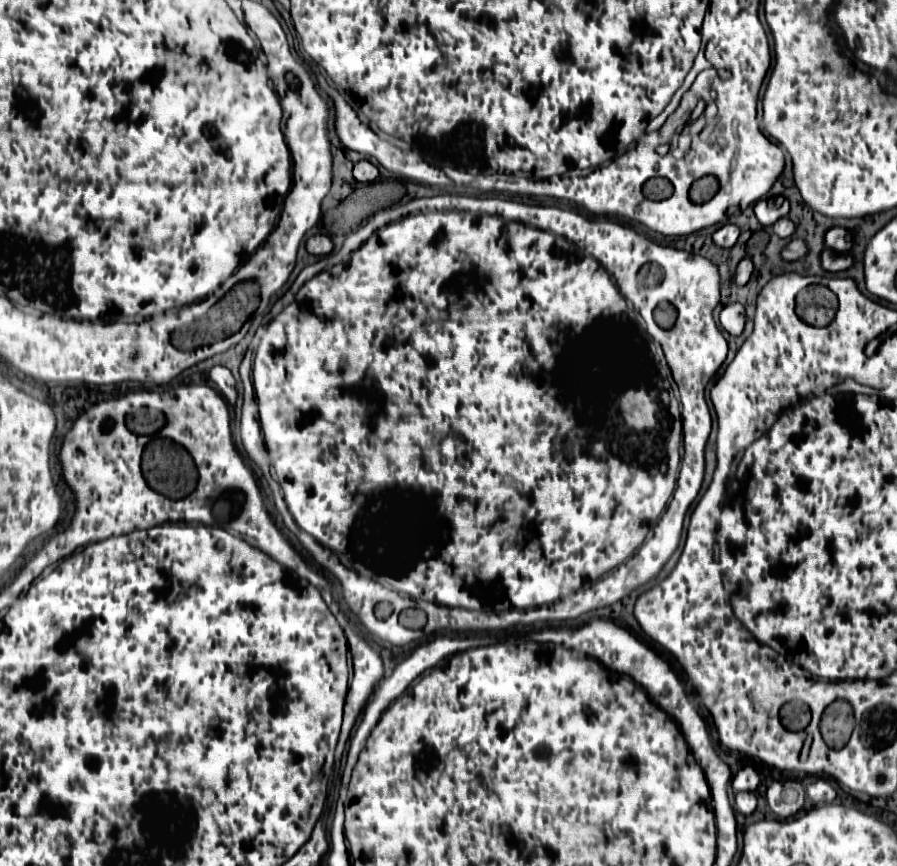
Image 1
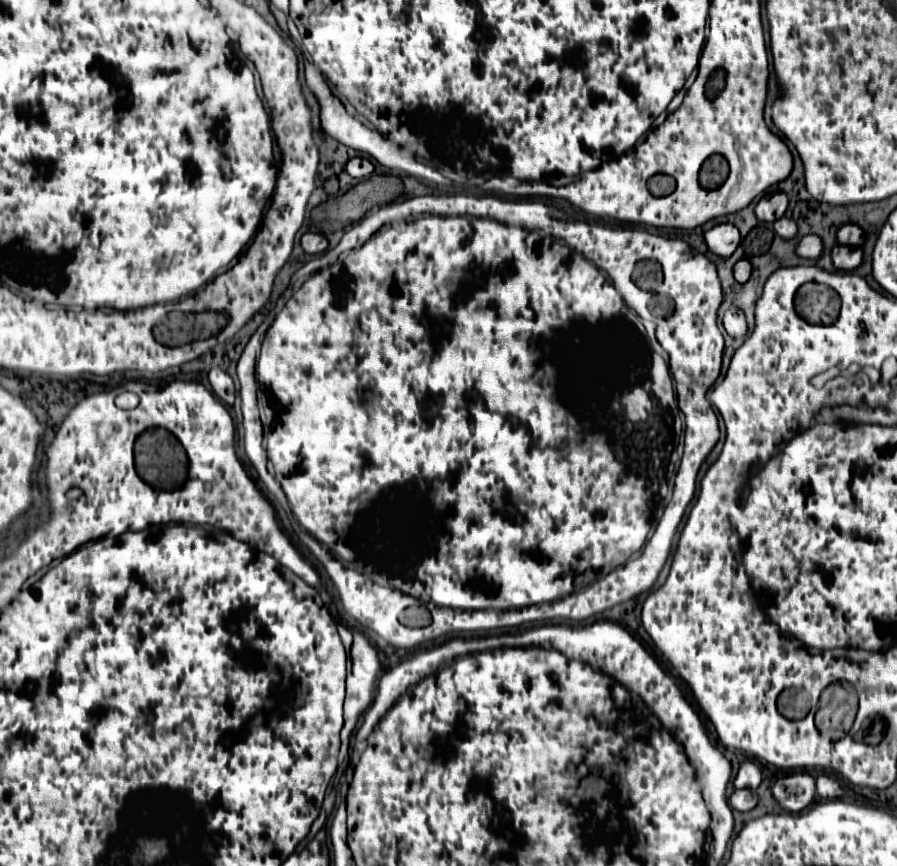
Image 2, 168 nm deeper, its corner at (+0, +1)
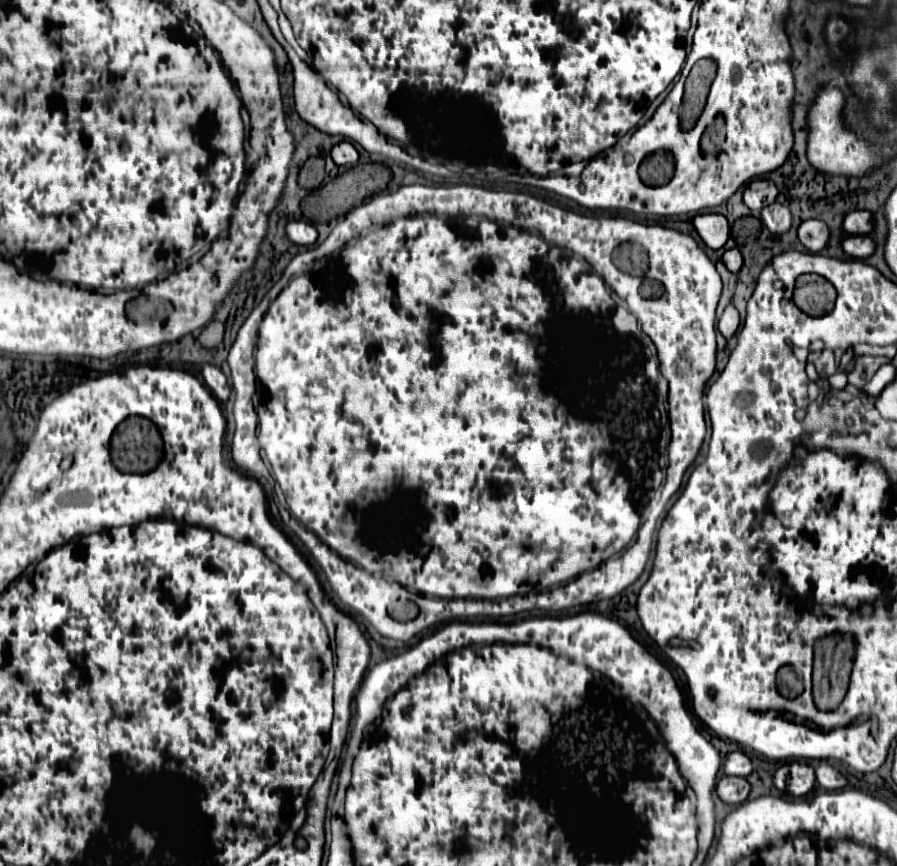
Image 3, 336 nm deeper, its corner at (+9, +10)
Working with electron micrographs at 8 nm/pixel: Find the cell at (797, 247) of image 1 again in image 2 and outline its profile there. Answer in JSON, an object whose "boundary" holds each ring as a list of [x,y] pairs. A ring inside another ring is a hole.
{"boundary":[[[804,235],[796,245],[796,255],[804,259],[818,259],[822,253],[822,239],[818,235]]]}

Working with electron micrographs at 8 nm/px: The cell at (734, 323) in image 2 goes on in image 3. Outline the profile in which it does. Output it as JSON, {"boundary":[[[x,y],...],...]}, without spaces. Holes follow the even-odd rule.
{"boundary":[[[731,304],[725,308],[723,316],[719,318],[717,328],[719,328],[719,332],[721,332],[725,338],[731,338],[731,336],[737,332],[737,328],[739,328],[739,312],[737,312]]]}

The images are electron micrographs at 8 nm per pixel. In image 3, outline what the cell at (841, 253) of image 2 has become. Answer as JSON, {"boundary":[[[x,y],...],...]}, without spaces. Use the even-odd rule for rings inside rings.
{"boundary":[[[847,236],[841,248],[853,258],[869,258],[875,252],[875,240],[871,236]]]}

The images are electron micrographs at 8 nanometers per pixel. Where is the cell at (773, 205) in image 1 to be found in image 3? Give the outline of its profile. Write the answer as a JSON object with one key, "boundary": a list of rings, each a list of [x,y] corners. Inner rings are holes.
{"boundary":[[[753,180],[743,192],[743,202],[749,210],[761,210],[769,206],[775,198],[777,198],[777,186],[769,180]]]}

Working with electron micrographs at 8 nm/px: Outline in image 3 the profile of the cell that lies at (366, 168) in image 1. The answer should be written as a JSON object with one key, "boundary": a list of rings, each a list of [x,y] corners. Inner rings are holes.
{"boundary":[[[343,140],[343,142],[339,142],[339,144],[335,144],[335,146],[331,148],[331,158],[333,158],[333,162],[339,164],[339,166],[341,166],[341,164],[355,164],[357,158],[359,158],[359,154],[357,154],[357,150],[351,142]]]}

